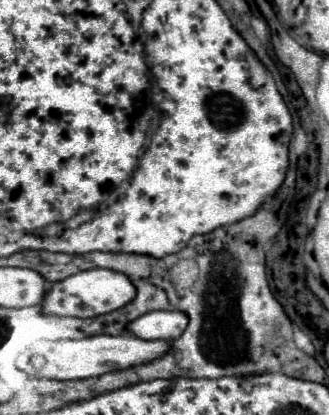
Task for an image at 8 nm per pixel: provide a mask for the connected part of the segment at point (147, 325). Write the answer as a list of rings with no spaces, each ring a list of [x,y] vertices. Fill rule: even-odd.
[[[146,312],[138,316],[136,320],[128,322],[128,332],[142,340],[174,340],[178,338],[188,324],[186,314],[182,312]]]

